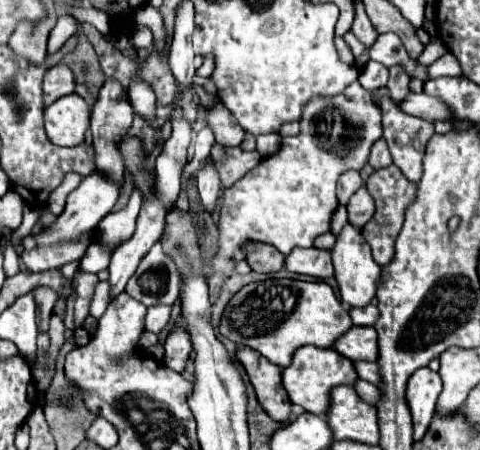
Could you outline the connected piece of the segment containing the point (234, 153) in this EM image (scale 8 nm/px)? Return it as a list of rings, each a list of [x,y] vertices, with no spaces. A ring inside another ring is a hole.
[[[230,147],[228,157],[224,161],[216,163],[222,185],[230,187],[232,183],[236,183],[242,175],[246,175],[250,169],[254,169],[256,163],[260,163],[260,159],[262,157],[258,151],[242,151],[240,147]]]

